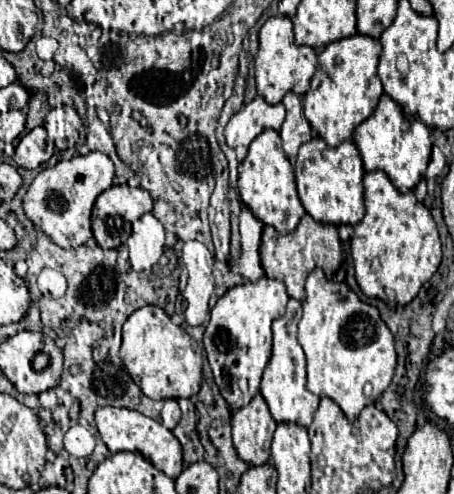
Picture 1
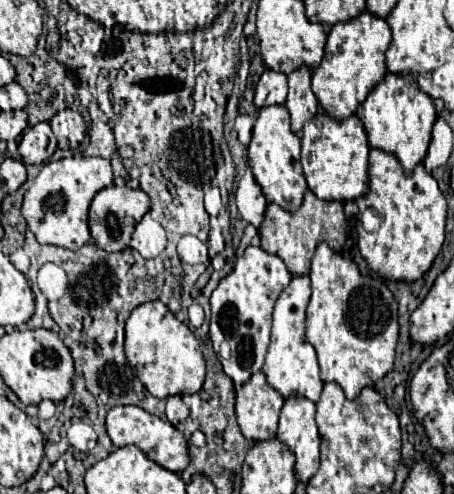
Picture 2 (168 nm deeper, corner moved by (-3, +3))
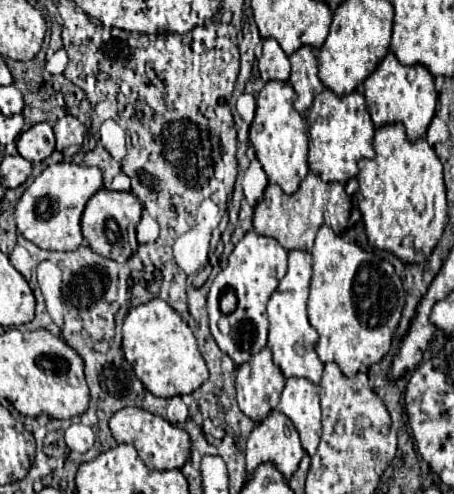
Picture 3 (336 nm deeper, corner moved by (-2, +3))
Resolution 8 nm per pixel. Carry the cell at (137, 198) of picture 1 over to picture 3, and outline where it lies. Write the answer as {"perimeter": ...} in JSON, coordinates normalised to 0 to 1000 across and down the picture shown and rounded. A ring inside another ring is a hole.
{"perimeter":[[[220,383],[189,415],[181,431],[181,476],[194,488],[198,504],[251,524],[251,528],[278,528],[304,500],[300,492],[300,455],[313,435],[313,411],[295,391],[278,387],[242,387],[242,383]]]}

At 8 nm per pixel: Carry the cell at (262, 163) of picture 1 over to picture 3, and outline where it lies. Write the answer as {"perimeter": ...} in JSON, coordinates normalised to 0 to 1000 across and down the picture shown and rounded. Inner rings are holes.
{"perimeter":[[[595,164],[581,172],[564,200],[564,237],[551,253],[551,289],[564,306],[564,322],[573,326],[590,366],[617,374],[630,395],[648,395],[678,354],[678,281],[674,281],[674,253],[661,229],[643,217],[652,188],[639,168]]]}

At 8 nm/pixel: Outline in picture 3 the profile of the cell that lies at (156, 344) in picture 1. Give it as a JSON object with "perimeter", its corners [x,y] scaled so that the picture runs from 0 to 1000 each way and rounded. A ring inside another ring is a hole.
{"perimeter":[[[335,605],[286,626],[273,646],[269,711],[278,731],[295,743],[300,763],[344,804],[388,804],[432,791],[458,767],[458,743],[441,719],[423,666],[388,630],[357,605]]]}

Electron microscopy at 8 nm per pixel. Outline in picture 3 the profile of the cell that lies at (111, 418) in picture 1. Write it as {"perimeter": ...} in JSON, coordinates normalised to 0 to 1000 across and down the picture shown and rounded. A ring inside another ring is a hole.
{"perimeter":[[[273,824],[242,844],[242,872],[260,897],[286,897],[300,905],[308,929],[326,949],[396,949],[419,921],[419,885],[396,864],[383,864],[366,848],[335,840],[308,824]]]}

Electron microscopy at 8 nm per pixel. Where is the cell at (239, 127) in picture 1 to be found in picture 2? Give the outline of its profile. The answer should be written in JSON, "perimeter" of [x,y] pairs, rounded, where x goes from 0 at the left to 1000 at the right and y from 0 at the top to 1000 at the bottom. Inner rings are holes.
{"perimeter":[[[584,140],[562,180],[562,213],[575,221],[588,213],[628,209],[628,196],[632,196],[632,152],[610,148],[601,140]]]}

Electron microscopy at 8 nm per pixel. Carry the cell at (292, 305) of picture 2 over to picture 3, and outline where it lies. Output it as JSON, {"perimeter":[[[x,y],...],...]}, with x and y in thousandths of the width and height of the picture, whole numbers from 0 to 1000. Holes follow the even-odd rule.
{"perimeter":[[[643,508],[634,512],[634,553],[617,569],[612,585],[590,609],[590,642],[595,642],[595,678],[590,702],[599,706],[604,735],[621,747],[621,759],[634,763],[670,763],[687,775],[700,775],[709,763],[714,739],[696,723],[696,666],[674,646],[674,613],[678,613],[678,585],[687,561],[687,520],[674,508]]]}

